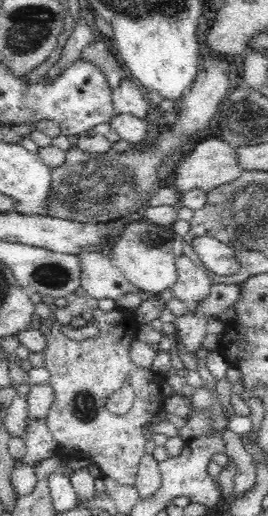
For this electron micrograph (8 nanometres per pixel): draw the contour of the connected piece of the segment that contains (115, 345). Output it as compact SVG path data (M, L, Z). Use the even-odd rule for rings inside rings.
M97 307L91 317L98 321L100 332L86 340L72 340L62 332L60 338L52 338L51 327L45 328L42 356L46 370L50 371L54 391L54 402L45 417L47 428L59 445L56 455L71 459L87 452L102 477L135 486L147 442L143 426L161 412L165 402L160 391L162 378L151 368L137 366L130 357L130 348L140 325L134 312L120 308L103 311ZM124 384L134 389L136 397L127 414L116 416L106 409L106 403Z

